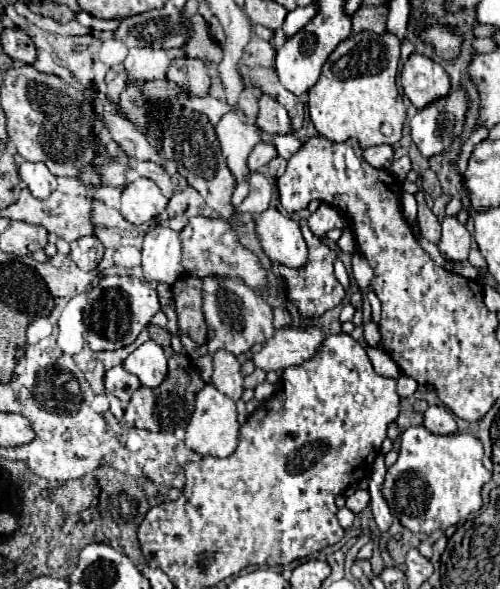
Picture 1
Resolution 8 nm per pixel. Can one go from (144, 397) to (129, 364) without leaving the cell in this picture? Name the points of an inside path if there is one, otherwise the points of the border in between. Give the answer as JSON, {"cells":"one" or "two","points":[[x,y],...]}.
{"cells":"two","points":[[141,386],[156,388],[158,385],[160,385],[160,383],[163,383],[167,375],[167,370],[169,369],[169,367],[167,366],[167,360]]}

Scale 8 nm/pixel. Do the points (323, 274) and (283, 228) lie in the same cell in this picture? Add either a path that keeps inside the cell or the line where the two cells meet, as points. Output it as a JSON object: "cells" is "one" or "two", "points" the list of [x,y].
{"cells":"two","points":[[272,264],[280,264],[290,269],[301,269],[308,264],[308,248],[299,223]]}

